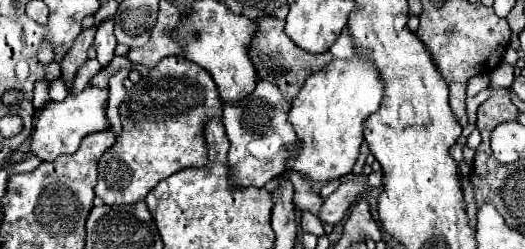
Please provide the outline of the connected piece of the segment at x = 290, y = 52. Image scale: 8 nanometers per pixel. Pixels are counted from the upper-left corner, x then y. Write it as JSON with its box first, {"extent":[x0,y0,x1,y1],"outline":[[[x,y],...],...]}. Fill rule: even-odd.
{"extent":[249,17,333,101],"outline":[[[265,17],[265,19],[257,19],[257,33],[251,41],[249,47],[249,57],[251,63],[255,65],[255,71],[259,75],[259,79],[271,81],[273,85],[277,85],[285,97],[285,101],[293,101],[295,95],[299,93],[299,89],[303,87],[305,79],[311,73],[321,71],[325,65],[329,65],[333,61],[333,55],[327,51],[323,55],[309,55],[305,51],[301,51],[299,47],[295,47],[295,43],[285,35],[283,31],[285,21],[275,19],[275,17]]]}

